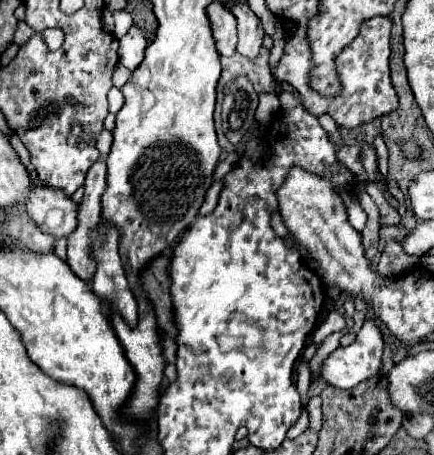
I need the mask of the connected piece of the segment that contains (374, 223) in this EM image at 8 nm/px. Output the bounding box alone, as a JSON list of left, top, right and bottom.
[360,196,380,258]

